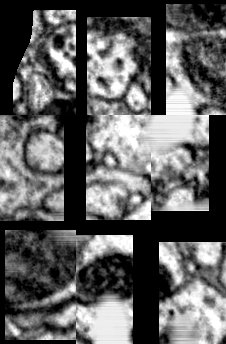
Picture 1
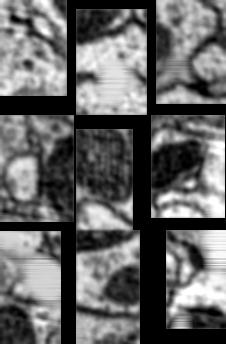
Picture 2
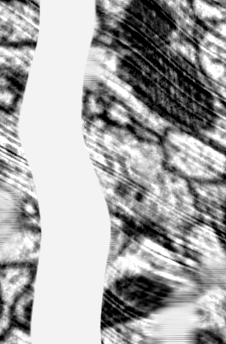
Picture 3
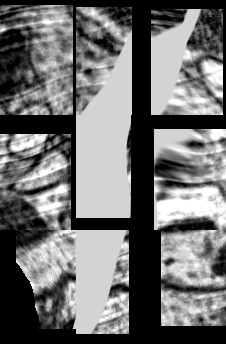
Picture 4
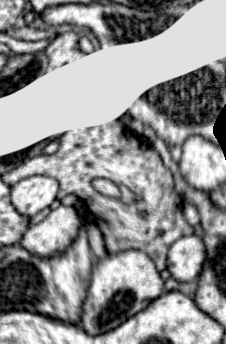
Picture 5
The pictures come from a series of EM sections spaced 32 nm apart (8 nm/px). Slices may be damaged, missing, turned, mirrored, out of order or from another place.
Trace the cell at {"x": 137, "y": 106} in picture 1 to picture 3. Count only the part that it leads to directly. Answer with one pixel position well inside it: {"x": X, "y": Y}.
{"x": 96, "y": 107}

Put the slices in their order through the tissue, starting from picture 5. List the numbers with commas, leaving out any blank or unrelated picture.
5, 4, 2, 3, 1

